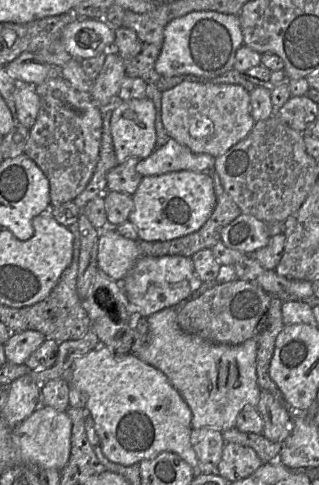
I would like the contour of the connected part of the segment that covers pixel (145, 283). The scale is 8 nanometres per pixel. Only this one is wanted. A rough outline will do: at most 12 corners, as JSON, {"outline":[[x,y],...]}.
{"outline":[[141,256],[120,282],[148,317],[189,300],[191,257]]}

